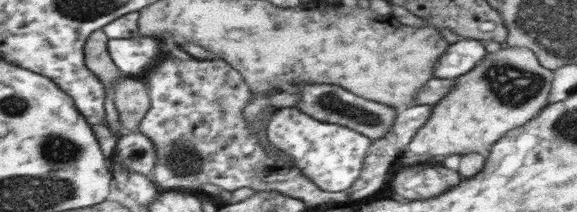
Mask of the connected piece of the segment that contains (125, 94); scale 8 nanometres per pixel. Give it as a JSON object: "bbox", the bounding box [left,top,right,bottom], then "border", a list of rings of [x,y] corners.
{"bbox":[113,76,151,132],"border":[[[127,76],[115,85],[113,104],[118,112],[120,126],[136,132],[137,125],[145,118],[145,112],[149,112],[151,106],[149,85],[143,78]]]}

